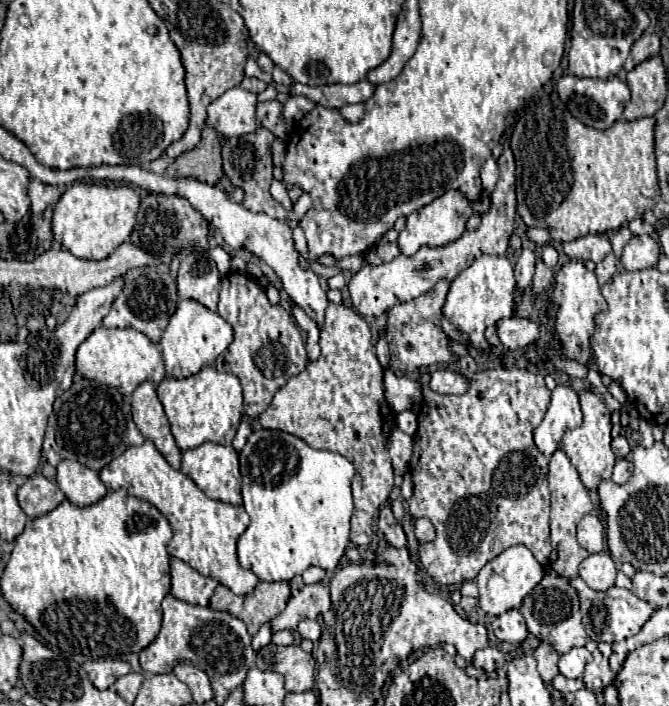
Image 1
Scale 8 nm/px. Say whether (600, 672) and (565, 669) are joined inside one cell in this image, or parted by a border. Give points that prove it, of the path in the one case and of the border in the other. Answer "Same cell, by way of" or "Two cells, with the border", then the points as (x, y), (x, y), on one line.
Two cells, with the border (582, 679), (586, 665), (593, 661), (592, 652), (588, 651), (588, 649), (586, 649), (586, 646)

